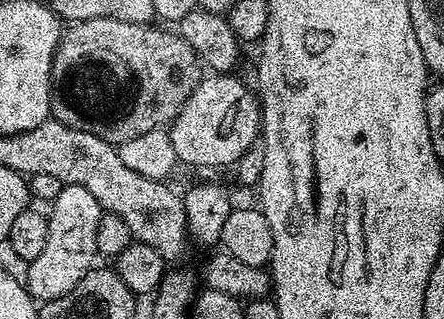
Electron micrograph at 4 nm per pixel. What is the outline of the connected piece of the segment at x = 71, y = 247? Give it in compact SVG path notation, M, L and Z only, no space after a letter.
M64 186L49 204L47 223L49 236L45 249L28 264L27 292L36 303L52 302L65 292L73 292L77 284L92 270L97 261L97 224L101 224L105 211L90 192L80 186Z

